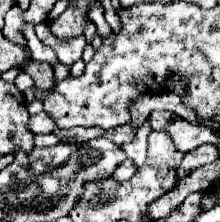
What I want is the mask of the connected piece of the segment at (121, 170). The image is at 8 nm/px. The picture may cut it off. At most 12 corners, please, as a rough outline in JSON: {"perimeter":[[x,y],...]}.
{"perimeter":[[125,158],[113,178],[123,182],[135,174],[135,162]]}

